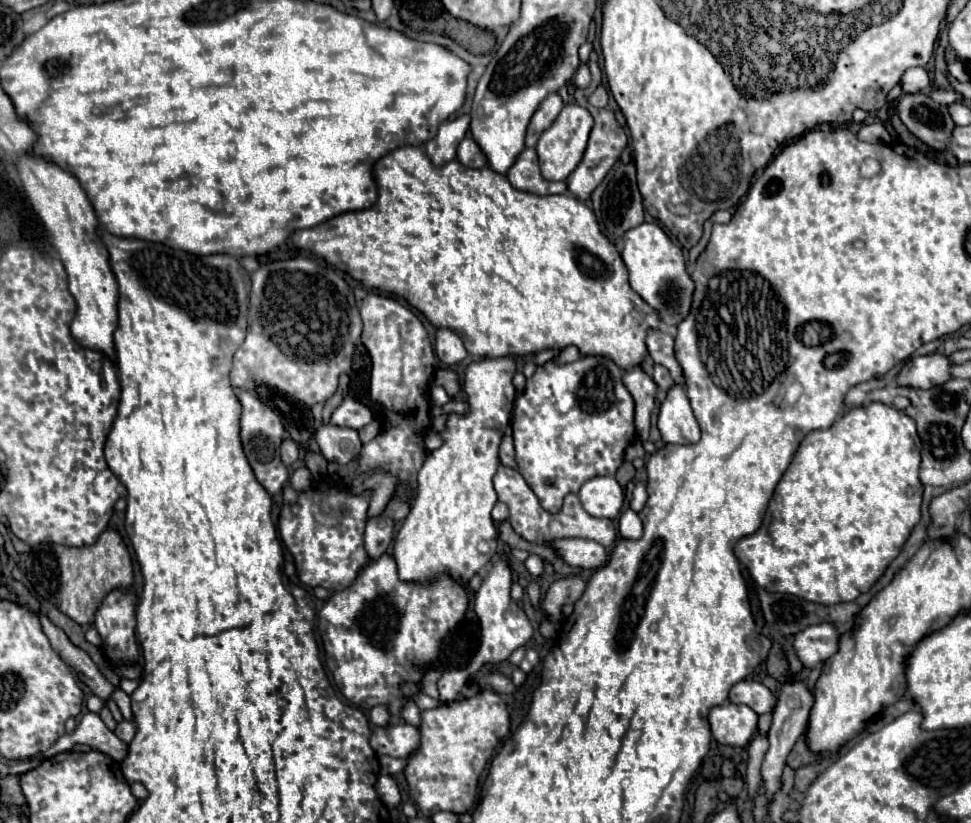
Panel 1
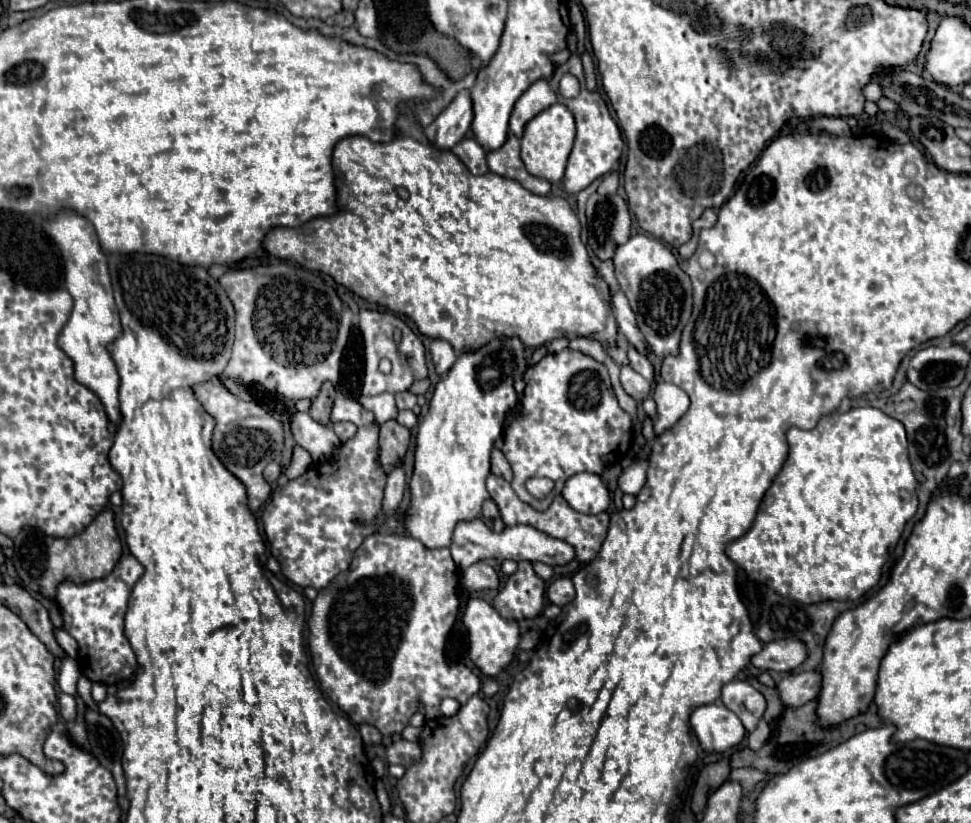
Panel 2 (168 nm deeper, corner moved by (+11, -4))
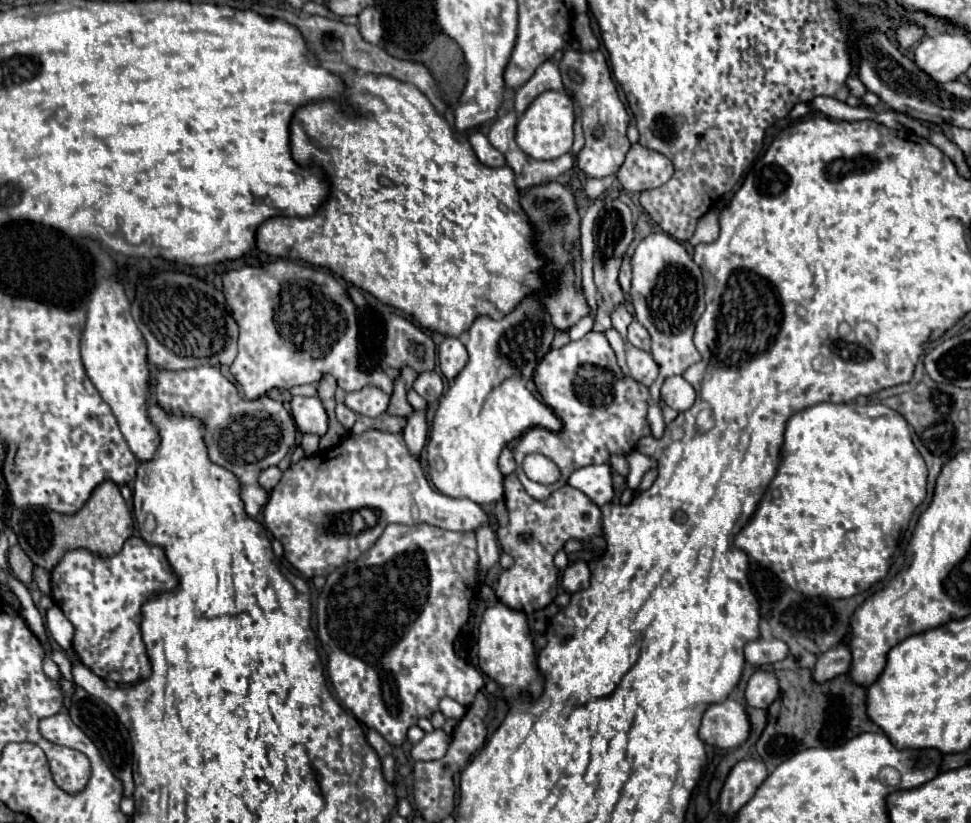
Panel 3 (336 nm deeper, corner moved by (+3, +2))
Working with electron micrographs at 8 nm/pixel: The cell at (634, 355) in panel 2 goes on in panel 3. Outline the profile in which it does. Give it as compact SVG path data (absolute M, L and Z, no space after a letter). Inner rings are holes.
M635 320L629 324L629 336L627 336L627 340L629 340L633 346L645 350L645 352L649 350L649 344L651 344L649 332L647 332L639 322L635 322Z

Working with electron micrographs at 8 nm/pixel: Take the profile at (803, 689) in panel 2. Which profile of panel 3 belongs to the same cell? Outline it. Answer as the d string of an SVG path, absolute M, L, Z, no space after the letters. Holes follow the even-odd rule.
M841 642L839 646L831 648L829 652L821 654L817 658L817 666L815 666L813 676L817 682L825 682L825 680L831 680L833 676L847 674L849 666L851 666L851 652L849 652L847 642Z

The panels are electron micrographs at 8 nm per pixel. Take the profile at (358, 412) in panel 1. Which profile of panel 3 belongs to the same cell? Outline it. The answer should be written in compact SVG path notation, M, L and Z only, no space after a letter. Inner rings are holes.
M365 386L361 390L349 392L345 396L345 404L357 414L363 414L363 416L369 416L369 418L377 418L377 416L381 416L381 412L387 410L389 394L385 394L381 388Z

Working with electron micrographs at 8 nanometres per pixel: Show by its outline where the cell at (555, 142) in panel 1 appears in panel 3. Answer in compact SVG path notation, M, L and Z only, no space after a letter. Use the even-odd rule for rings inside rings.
M545 90L541 92L529 108L521 114L515 128L515 140L519 148L533 156L535 160L553 160L571 150L573 144L573 102L565 92Z

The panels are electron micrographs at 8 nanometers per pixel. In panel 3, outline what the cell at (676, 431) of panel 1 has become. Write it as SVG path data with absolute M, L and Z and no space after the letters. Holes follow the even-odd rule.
M669 376L661 386L661 400L677 412L689 410L695 402L695 390L683 376Z

